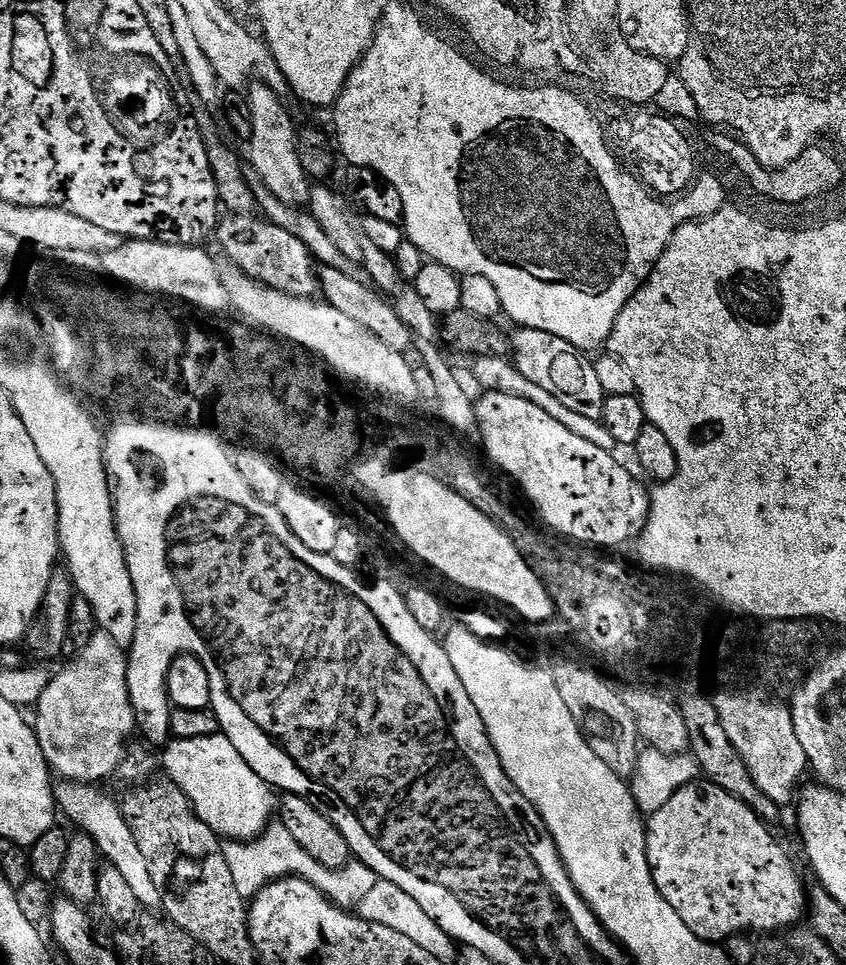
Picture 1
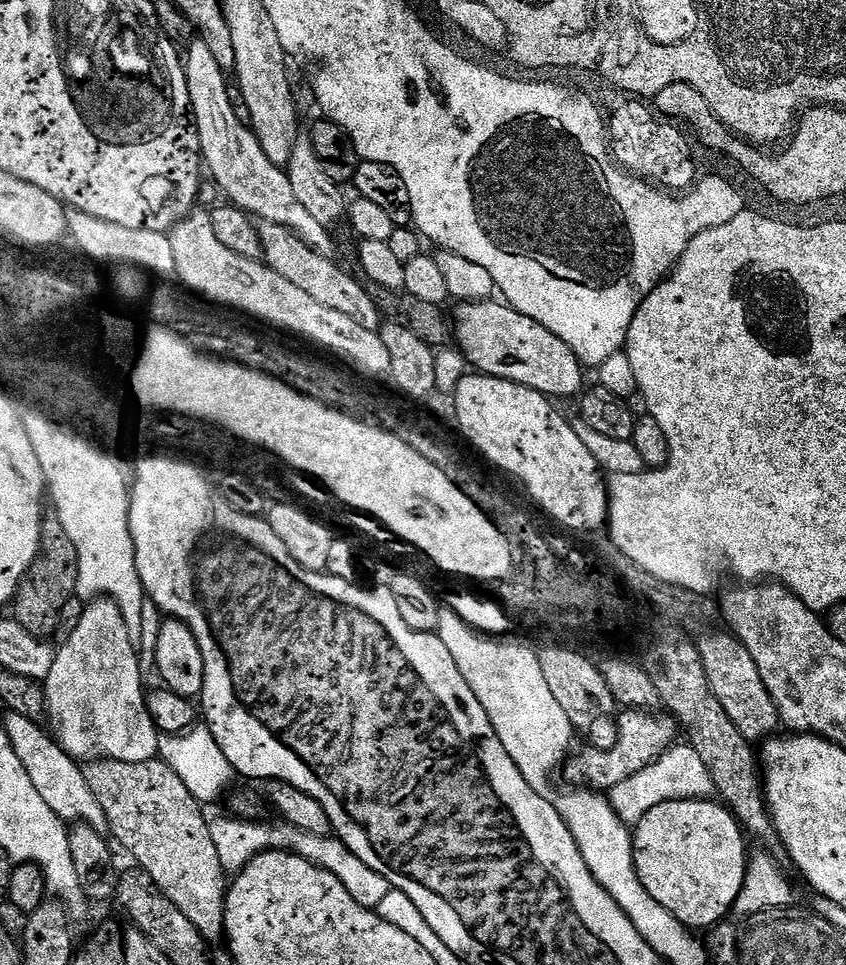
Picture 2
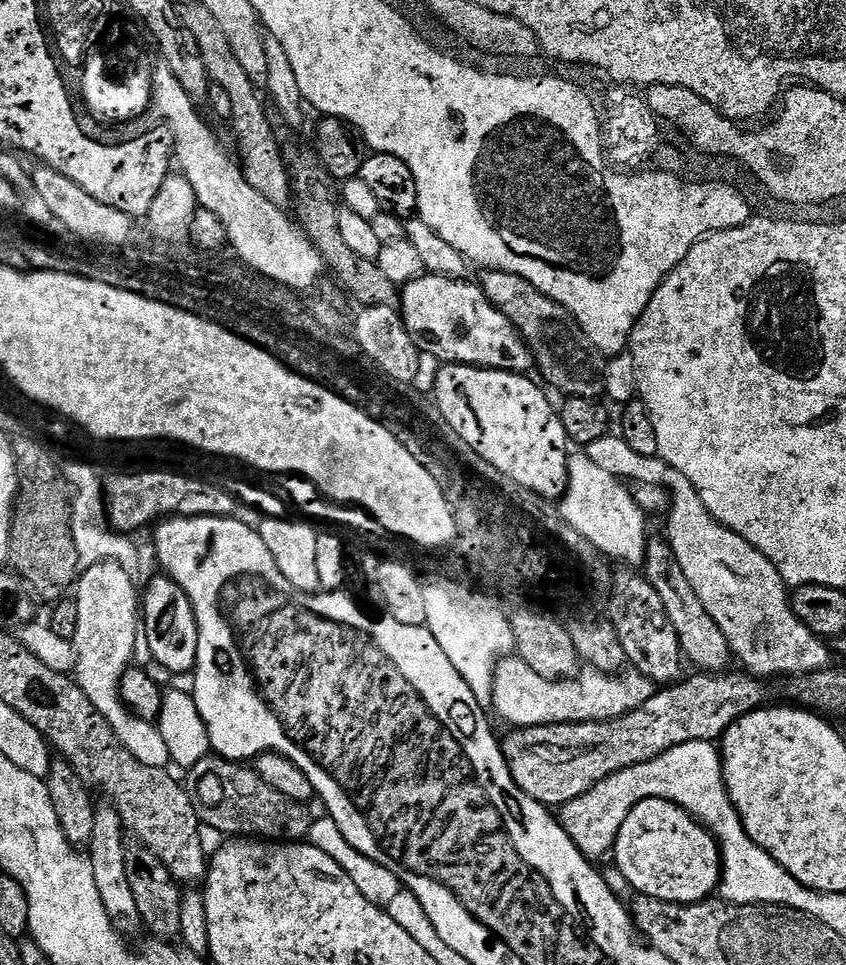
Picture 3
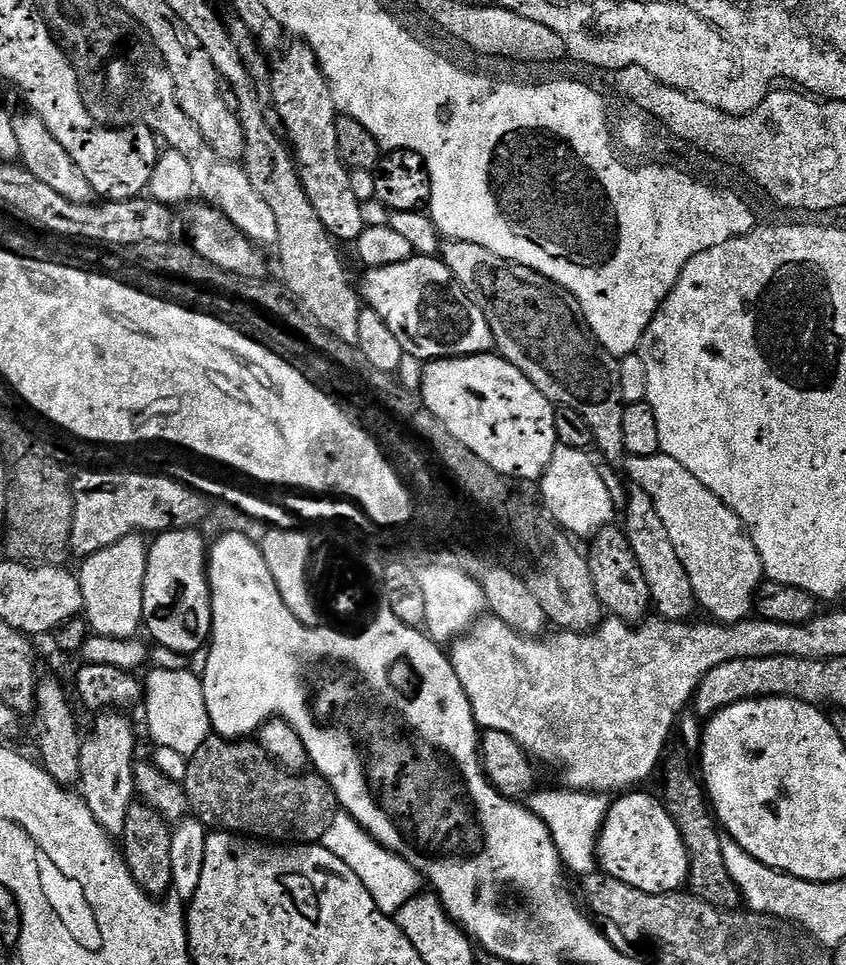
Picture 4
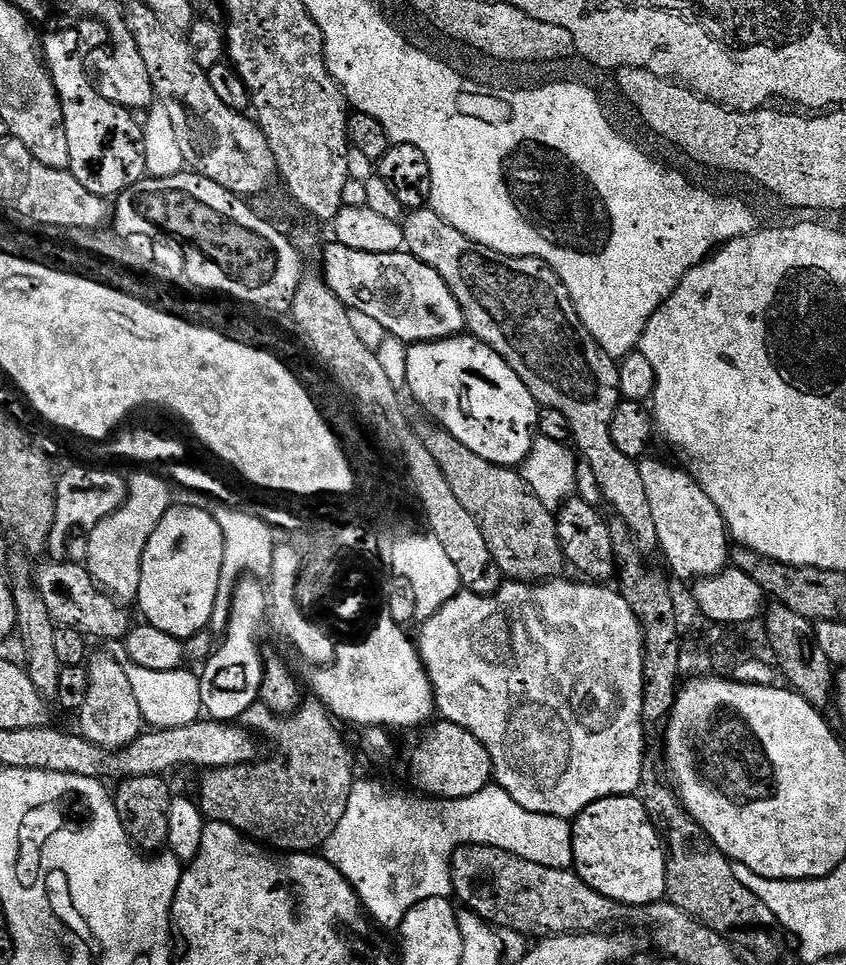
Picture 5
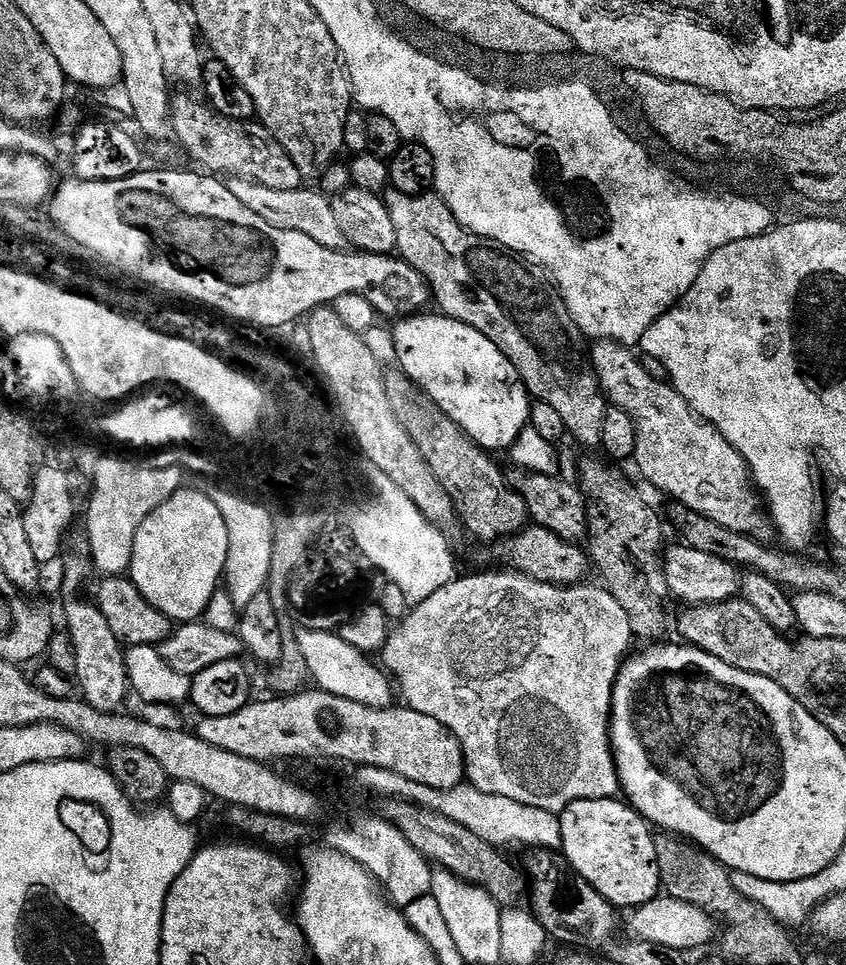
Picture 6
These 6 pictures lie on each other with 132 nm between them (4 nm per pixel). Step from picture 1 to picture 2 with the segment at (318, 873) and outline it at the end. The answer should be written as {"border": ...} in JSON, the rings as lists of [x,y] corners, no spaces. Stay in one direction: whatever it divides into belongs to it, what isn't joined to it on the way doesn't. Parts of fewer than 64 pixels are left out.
{"border":[[[232,816],[209,821],[210,838],[227,873],[234,874],[240,871],[260,852],[289,851],[334,874],[346,887],[350,896],[363,908],[376,910],[382,898],[386,897],[390,889],[386,878],[370,870],[370,866],[366,866],[337,837],[310,834],[308,831],[300,831],[292,824],[283,822],[275,822],[276,824],[262,824],[261,822],[260,820],[242,820]]]}

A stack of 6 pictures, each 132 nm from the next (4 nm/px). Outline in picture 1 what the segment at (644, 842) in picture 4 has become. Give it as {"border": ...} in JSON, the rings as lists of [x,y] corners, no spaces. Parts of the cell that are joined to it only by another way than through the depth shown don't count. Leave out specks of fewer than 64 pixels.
{"border":[[[693,782],[682,785],[676,789],[674,795],[660,809],[647,817],[646,831],[644,833],[646,838],[646,858],[652,871],[654,886],[658,886],[662,898],[666,898],[666,902],[670,902],[670,906],[674,906],[674,914],[678,914],[678,918],[682,918],[682,922],[686,922],[688,929],[700,940],[724,942],[720,940],[734,935],[735,932],[752,931],[764,932],[763,934],[776,934],[781,930],[788,930],[799,925],[805,919],[806,890],[804,894],[804,884],[800,881],[800,876],[796,873],[795,866],[792,865],[791,854],[780,845],[779,838],[772,831],[773,829],[769,825],[760,820],[751,806],[744,804],[734,794],[727,793],[726,790],[722,790],[709,782]]]}

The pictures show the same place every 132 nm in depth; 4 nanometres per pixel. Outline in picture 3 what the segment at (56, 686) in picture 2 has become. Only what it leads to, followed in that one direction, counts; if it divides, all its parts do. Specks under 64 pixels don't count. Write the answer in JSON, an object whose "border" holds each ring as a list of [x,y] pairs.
{"border":[[[113,560],[95,564],[81,571],[74,585],[74,599],[78,606],[78,630],[74,641],[76,645],[74,679],[77,686],[86,694],[86,698],[94,702],[98,714],[102,714],[106,722],[110,722],[118,742],[122,742],[122,746],[126,746],[126,750],[130,750],[130,754],[134,754],[134,758],[142,762],[142,766],[167,769],[172,755],[170,750],[166,750],[166,742],[162,738],[159,727],[150,722],[142,722],[142,718],[129,712],[120,697],[120,679],[124,671],[133,663],[134,638],[142,628],[142,600],[138,595],[138,588],[136,592],[135,586],[132,585],[132,579],[134,579],[133,575]]]}

